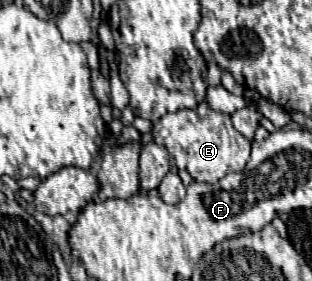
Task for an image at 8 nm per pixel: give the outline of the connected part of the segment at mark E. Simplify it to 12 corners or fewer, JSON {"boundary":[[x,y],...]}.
{"boundary":[[208,102],[154,124],[196,182],[242,172],[252,142]]}

